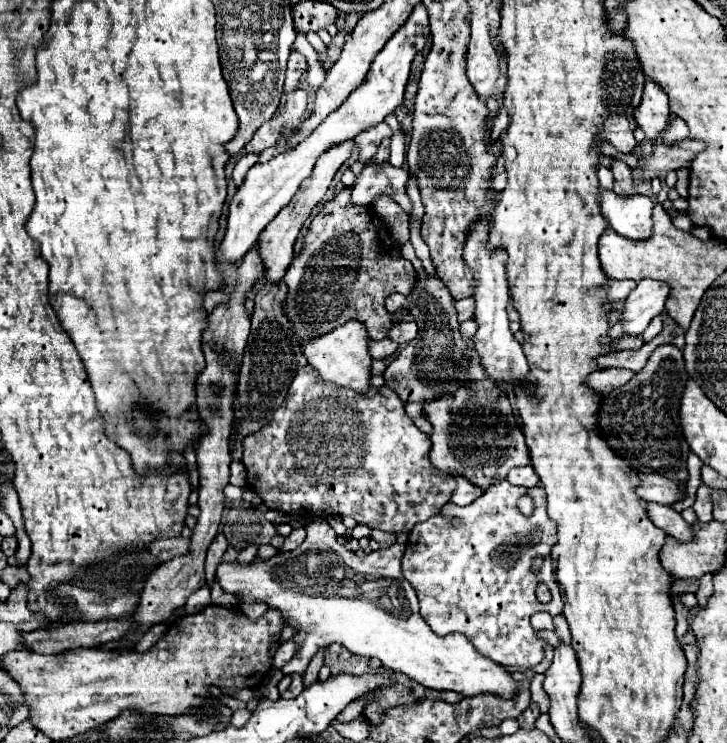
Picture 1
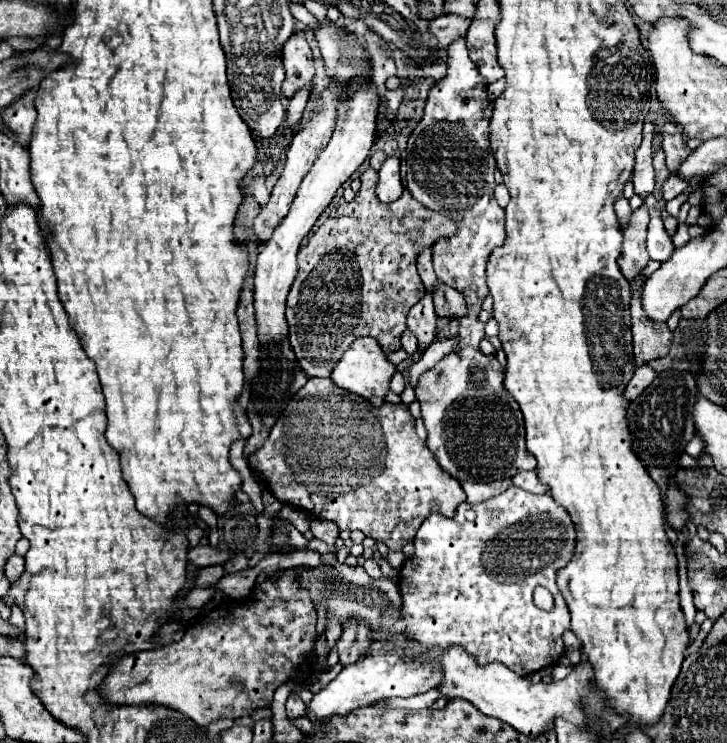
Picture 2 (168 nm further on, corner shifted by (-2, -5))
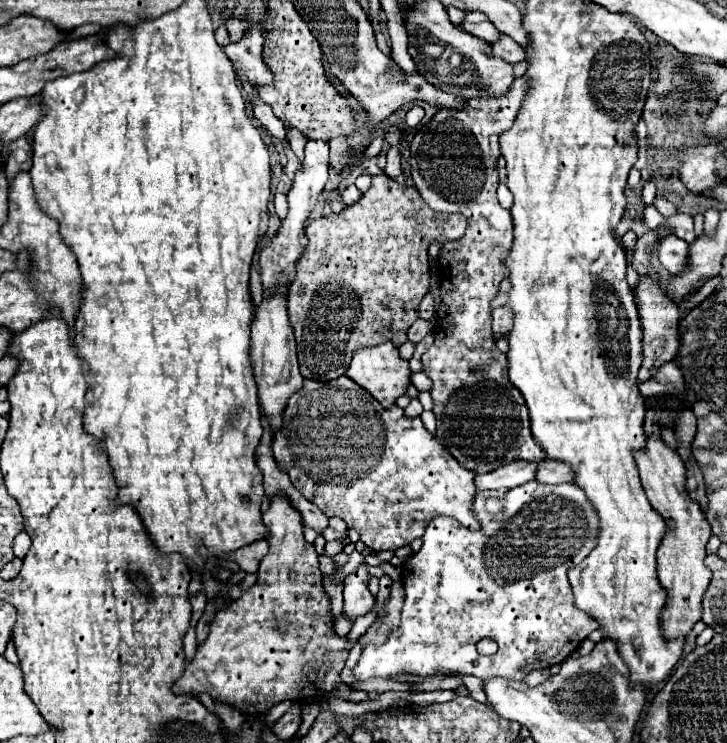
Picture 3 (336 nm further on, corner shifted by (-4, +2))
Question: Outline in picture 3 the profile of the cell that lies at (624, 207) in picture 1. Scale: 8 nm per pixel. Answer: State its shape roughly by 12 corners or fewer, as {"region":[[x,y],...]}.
{"region":[[674,233],[658,241],[658,259],[674,273],[688,257],[688,243]]}

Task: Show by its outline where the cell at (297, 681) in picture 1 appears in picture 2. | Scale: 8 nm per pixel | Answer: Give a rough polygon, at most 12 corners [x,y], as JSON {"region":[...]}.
{"region":[[298,696],[286,702],[288,718],[300,718],[306,712],[306,704]]}

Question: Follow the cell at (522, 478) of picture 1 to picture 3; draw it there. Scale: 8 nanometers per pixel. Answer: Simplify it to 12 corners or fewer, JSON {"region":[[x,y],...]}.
{"region":[[540,461],[536,481],[566,483],[572,469],[556,461]]}

